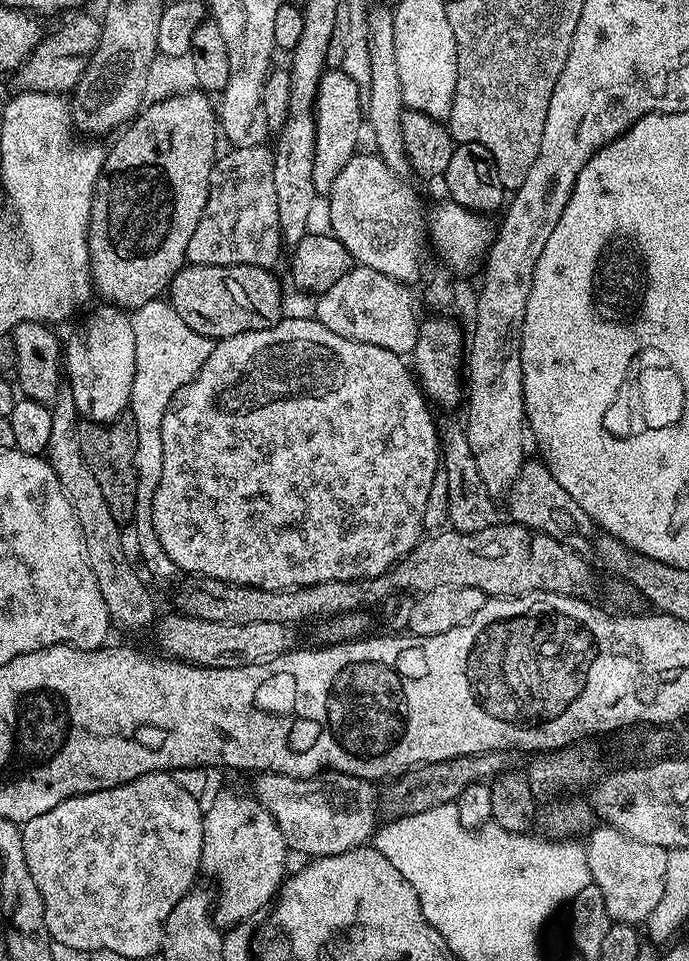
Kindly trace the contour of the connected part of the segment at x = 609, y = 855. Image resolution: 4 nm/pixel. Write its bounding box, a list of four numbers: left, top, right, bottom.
[586,826,669,926]

